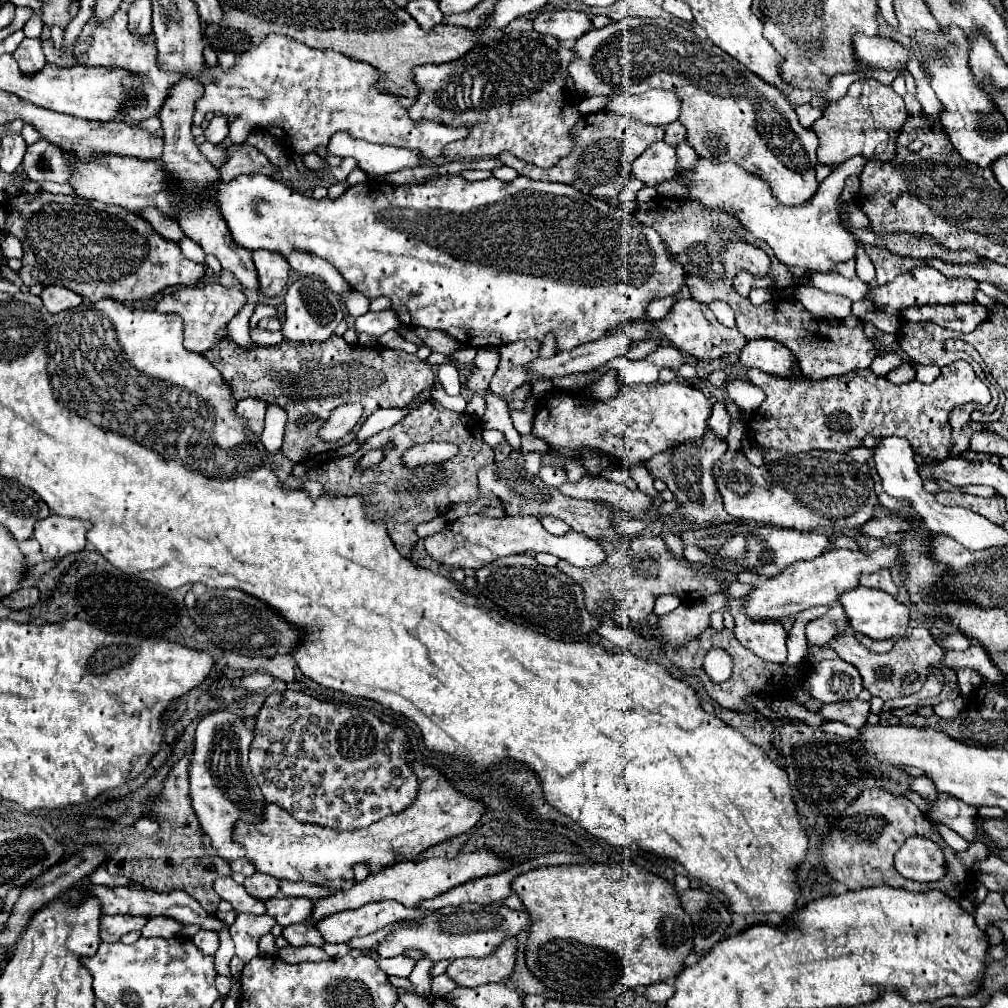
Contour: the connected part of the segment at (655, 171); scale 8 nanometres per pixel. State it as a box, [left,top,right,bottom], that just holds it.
[631,141,677,187]

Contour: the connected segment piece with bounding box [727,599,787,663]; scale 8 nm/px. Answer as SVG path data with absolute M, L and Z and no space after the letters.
M741 599L727 601L727 611L735 617L735 637L743 647L753 651L763 661L785 663L787 631L779 621L749 621L739 613Z

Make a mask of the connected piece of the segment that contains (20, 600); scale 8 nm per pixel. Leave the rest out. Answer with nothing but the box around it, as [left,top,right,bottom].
[1,587,39,609]

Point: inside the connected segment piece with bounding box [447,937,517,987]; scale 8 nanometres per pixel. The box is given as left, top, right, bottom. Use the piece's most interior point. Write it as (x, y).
(465, 972)

